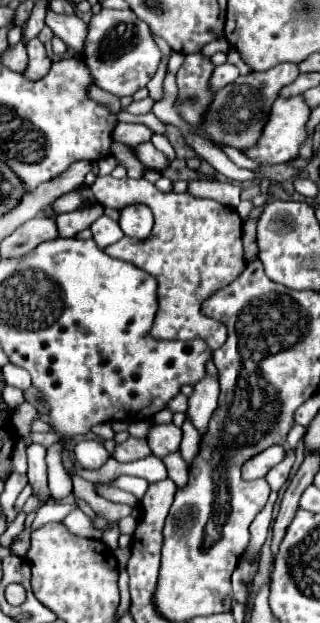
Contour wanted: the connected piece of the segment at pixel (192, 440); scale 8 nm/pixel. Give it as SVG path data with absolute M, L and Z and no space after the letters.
M184 422L182 432L184 432L184 438L182 438L182 444L180 444L180 454L186 462L186 466L190 468L194 456L198 454L198 448L200 448L200 434L196 434L196 428L190 422Z

